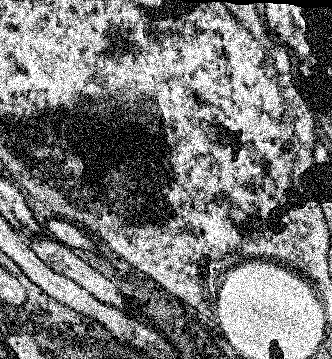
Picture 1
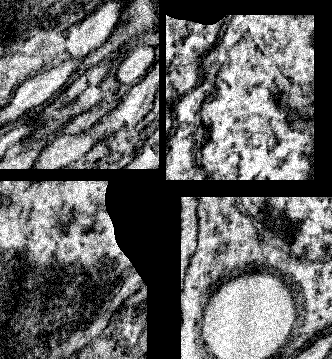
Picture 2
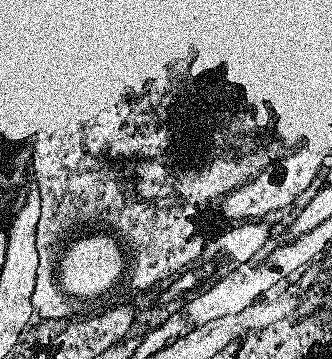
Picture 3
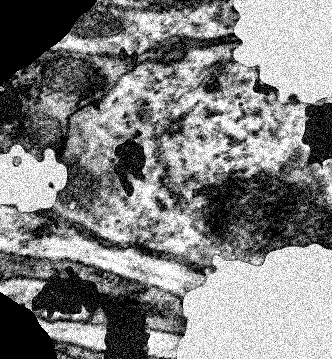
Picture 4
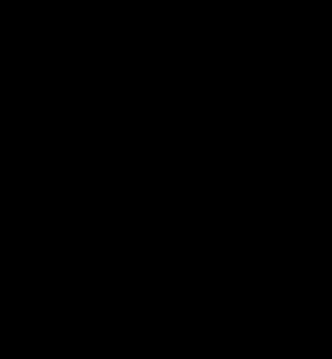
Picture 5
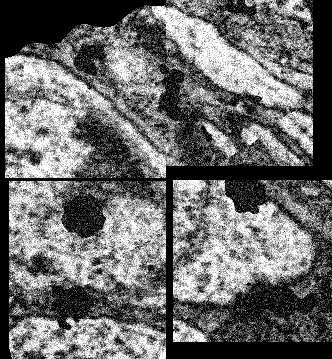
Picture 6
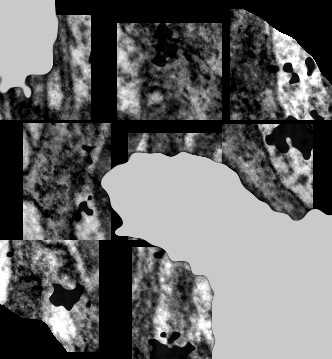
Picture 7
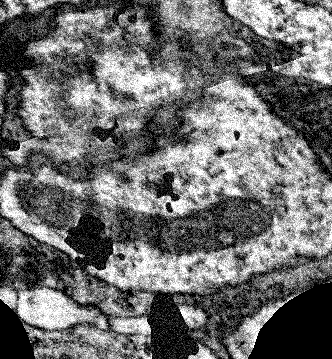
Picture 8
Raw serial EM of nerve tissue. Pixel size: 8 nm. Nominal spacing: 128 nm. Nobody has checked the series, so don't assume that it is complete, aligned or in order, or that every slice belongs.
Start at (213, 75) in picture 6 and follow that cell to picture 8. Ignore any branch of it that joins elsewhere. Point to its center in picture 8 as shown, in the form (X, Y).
(42, 309)

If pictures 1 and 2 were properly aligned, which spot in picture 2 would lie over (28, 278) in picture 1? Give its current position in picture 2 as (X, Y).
(100, 65)

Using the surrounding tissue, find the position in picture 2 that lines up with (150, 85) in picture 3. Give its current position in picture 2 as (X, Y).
(286, 161)

